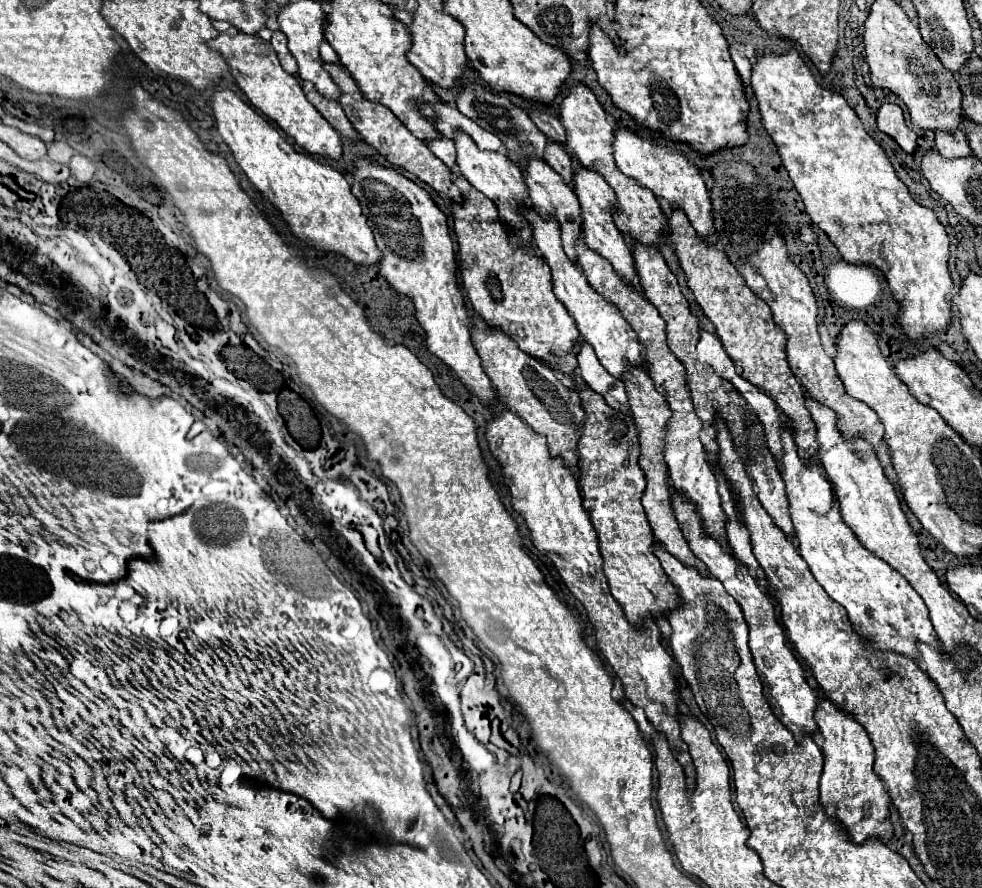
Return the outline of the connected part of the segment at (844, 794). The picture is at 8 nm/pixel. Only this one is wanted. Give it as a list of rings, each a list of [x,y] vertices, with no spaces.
[[[816,687],[818,707],[814,719],[824,735],[820,801],[830,809],[832,817],[840,819],[842,825],[846,825],[854,843],[862,843],[872,835],[886,843],[892,837],[892,823],[890,819],[886,819],[890,795],[884,789],[882,779],[874,771],[874,747],[868,739],[868,733],[852,713],[836,709],[836,703],[832,703],[828,697],[820,697],[818,691],[820,687]]]

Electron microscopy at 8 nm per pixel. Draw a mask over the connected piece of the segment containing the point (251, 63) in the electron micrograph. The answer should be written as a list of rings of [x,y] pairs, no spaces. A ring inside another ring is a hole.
[[[224,31],[210,41],[210,47],[222,53],[224,61],[230,67],[230,75],[236,79],[238,87],[246,93],[248,101],[254,107],[258,107],[266,117],[276,121],[286,135],[290,135],[300,147],[304,147],[312,155],[340,159],[342,155],[340,135],[328,121],[324,121],[324,117],[320,117],[320,113],[316,113],[316,109],[304,97],[300,81],[282,69],[270,41],[264,41],[258,35],[248,35],[244,31],[236,33]]]

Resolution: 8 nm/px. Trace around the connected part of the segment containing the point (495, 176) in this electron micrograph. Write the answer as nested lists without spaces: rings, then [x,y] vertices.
[[[462,129],[454,131],[454,145],[458,151],[460,173],[470,181],[470,185],[476,191],[484,193],[488,199],[494,201],[494,205],[498,207],[500,219],[504,223],[512,225],[512,229],[520,229],[522,215],[518,213],[518,205],[524,203],[524,199],[528,197],[528,189],[524,189],[524,177],[520,177],[520,169],[516,169],[516,165],[508,159],[508,155],[502,155],[496,151],[480,151],[476,143],[472,141],[472,137],[468,137]]]

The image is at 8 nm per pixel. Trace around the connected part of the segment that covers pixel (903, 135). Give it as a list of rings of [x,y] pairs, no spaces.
[[[884,103],[878,111],[878,117],[876,117],[876,123],[878,123],[878,129],[888,133],[890,137],[896,139],[896,143],[906,149],[906,153],[914,153],[916,149],[916,133],[906,125],[906,119],[904,119],[904,111],[896,105],[896,103]]]

